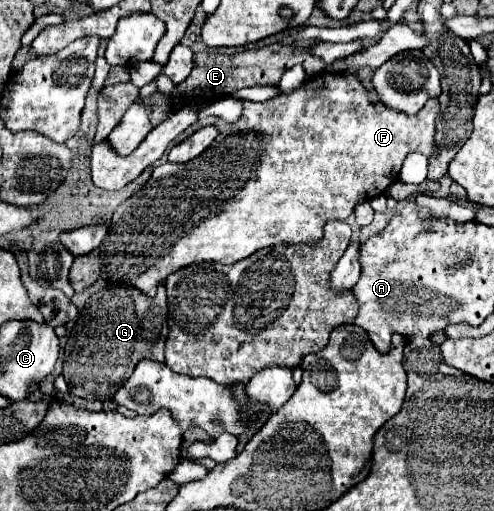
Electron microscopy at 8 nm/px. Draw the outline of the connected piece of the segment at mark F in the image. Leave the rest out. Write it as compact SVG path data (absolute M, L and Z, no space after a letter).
M319 73L311 79L307 79L301 87L297 87L291 93L279 93L277 97L263 101L263 103L253 103L253 101L243 101L243 113L239 117L239 121L229 123L221 117L215 119L215 127L219 129L217 139L211 143L211 147L207 151L203 151L199 157L187 161L187 163L163 163L159 167L153 169L153 175L149 177L149 181L145 183L145 187L141 191L137 191L133 197L129 197L123 205L117 207L117 211L113 213L113 223L109 225L107 231L107 239L101 243L99 253L103 259L103 271L101 275L111 281L125 281L131 283L133 287L139 287L139 291L147 293L147 295L155 295L155 289L161 281L167 279L167 275L179 267L191 265L191 263L201 263L201 261L219 261L219 263L235 263L241 261L249 255L253 255L255 251L263 249L263 247L271 247L277 243L315 243L321 239L321 227L327 219L345 219L353 213L353 207L357 203L363 201L371 201L379 195L383 195L387 191L387 187L391 183L395 183L395 179L399 177L401 165L405 161L405 157L411 151L421 151L427 157L431 157L433 153L439 153L441 149L435 145L435 121L439 117L439 99L433 97L429 99L423 109L415 115L405 115L401 111L395 111L391 107L387 107L381 101L371 103L371 99L367 97L367 89L363 87L363 83L357 79L355 73Z

